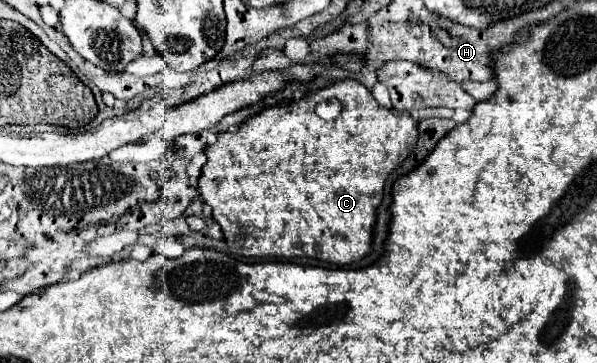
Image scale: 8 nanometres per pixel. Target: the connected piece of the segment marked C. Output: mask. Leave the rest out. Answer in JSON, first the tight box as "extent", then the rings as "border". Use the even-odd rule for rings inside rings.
{"extent":[199,80,419,264],"border":[[[341,80],[341,82],[335,82],[331,86],[325,86],[325,88],[317,90],[315,94],[303,96],[299,100],[291,100],[291,102],[283,102],[283,104],[265,108],[257,116],[251,116],[247,122],[243,122],[243,126],[237,132],[221,132],[221,134],[217,134],[215,144],[209,144],[205,148],[207,162],[201,168],[199,194],[201,194],[203,202],[207,206],[211,206],[211,214],[219,222],[219,226],[221,226],[221,230],[225,234],[225,242],[227,242],[229,250],[235,252],[235,254],[243,254],[243,256],[277,256],[277,258],[307,256],[307,258],[315,258],[315,260],[329,262],[329,264],[351,264],[351,262],[361,260],[369,252],[371,234],[373,234],[373,222],[375,222],[375,208],[379,206],[379,202],[383,198],[385,180],[413,152],[413,148],[417,144],[417,136],[419,136],[417,122],[407,112],[397,112],[393,108],[381,106],[371,96],[371,92],[357,80]],[[327,100],[339,100],[341,102],[341,112],[339,112],[339,116],[333,122],[321,120],[315,114],[315,106],[321,104],[321,102],[327,102]],[[245,234],[251,234],[257,240],[249,248],[241,246],[241,240],[245,238]]]}

